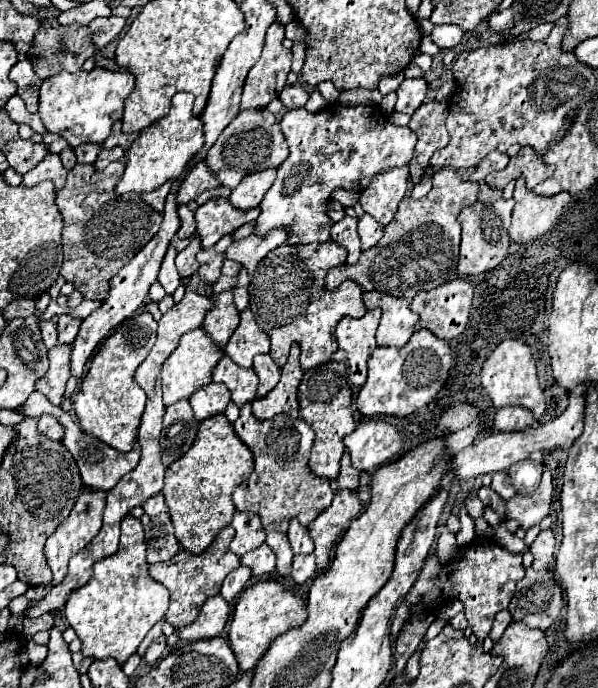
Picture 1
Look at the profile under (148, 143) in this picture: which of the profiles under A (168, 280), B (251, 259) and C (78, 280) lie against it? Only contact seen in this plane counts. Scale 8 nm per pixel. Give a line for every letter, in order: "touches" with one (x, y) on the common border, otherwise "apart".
A: apart
B: apart
C: touches (119, 180)

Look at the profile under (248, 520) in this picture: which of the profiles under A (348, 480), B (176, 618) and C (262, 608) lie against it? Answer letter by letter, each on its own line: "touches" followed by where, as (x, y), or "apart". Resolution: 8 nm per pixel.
A: apart
B: touches (231, 540)
C: apart

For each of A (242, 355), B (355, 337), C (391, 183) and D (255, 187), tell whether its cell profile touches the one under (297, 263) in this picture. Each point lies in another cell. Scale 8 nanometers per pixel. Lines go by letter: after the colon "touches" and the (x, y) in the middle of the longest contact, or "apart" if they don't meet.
A: touches (260, 328)
B: touches (340, 321)
C: apart
D: apart

